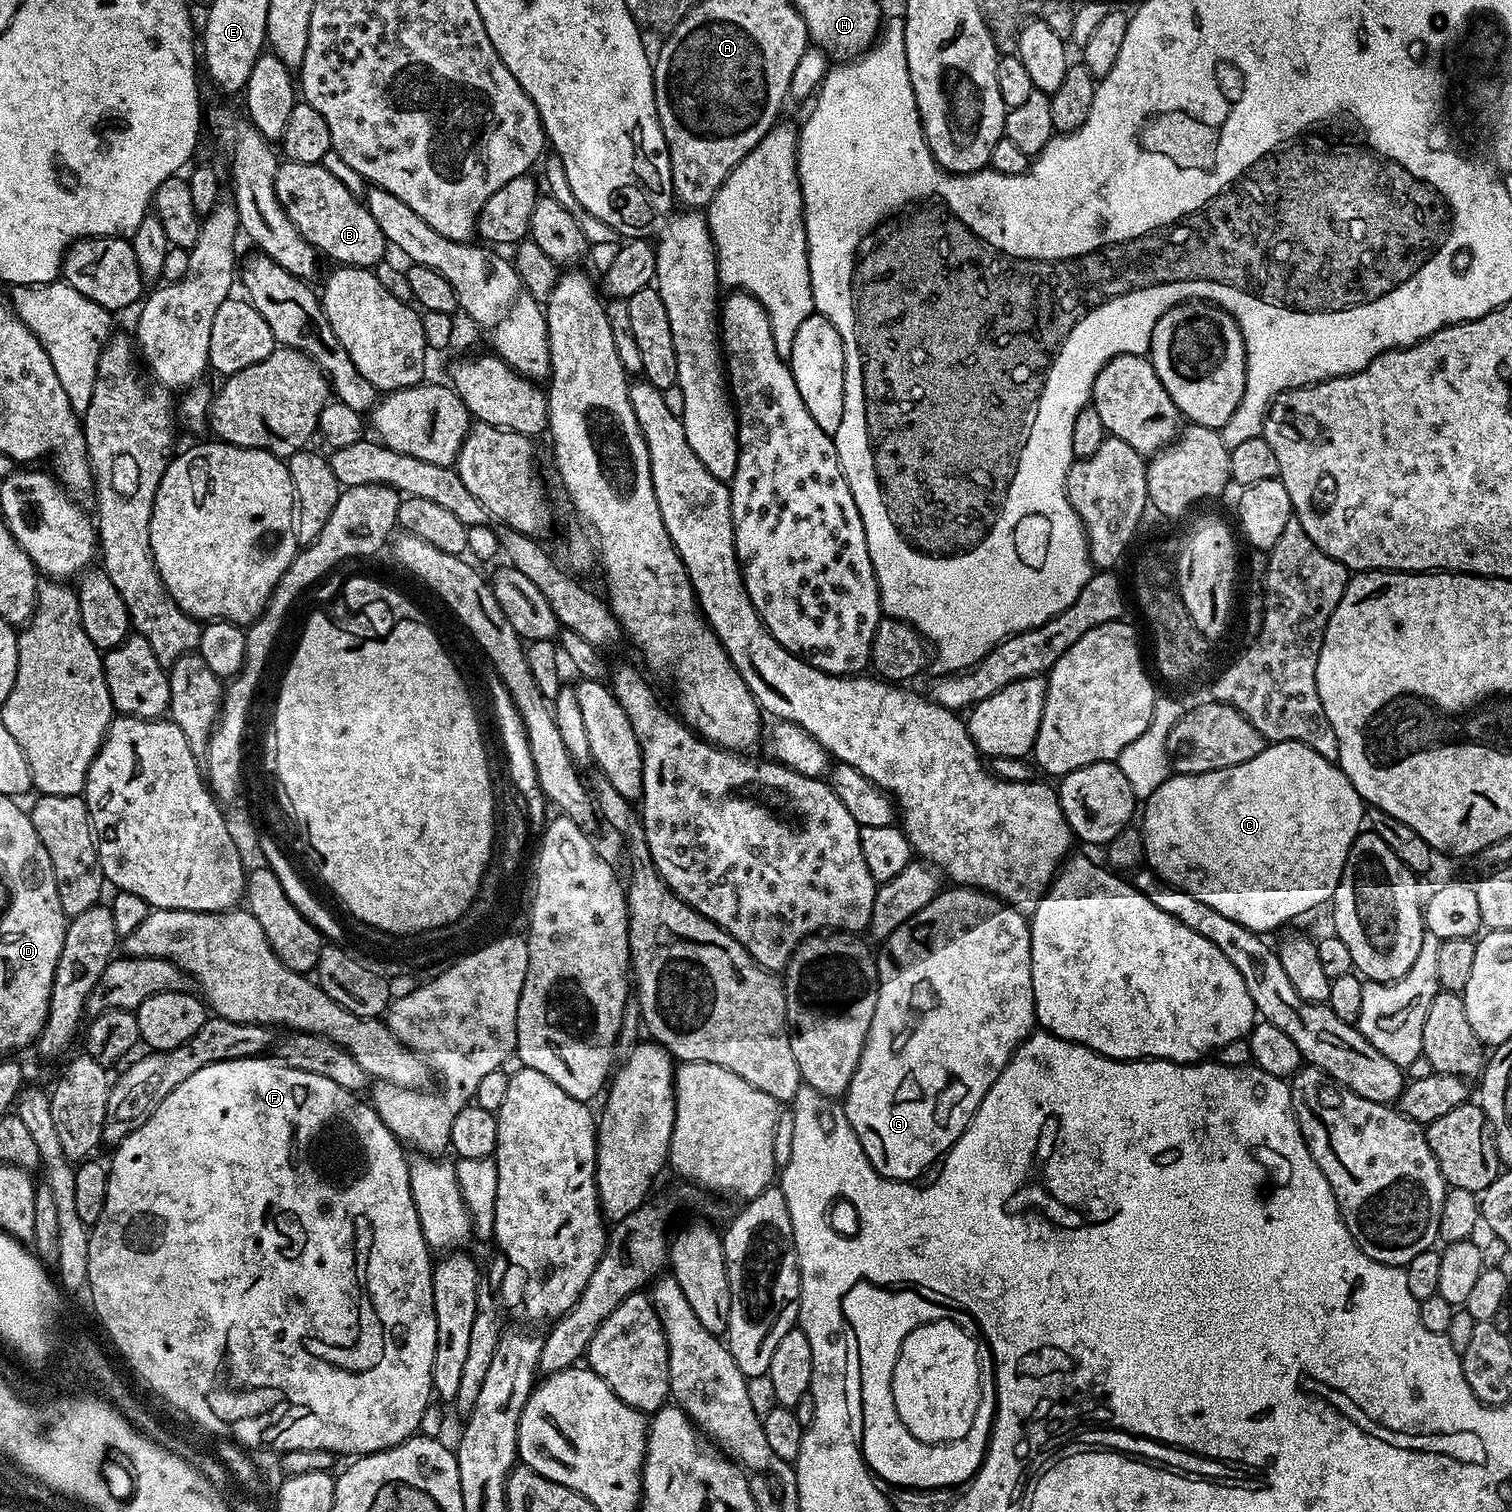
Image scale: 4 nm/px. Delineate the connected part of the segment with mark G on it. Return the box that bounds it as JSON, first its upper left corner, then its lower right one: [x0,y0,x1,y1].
[842,886,1037,1181]

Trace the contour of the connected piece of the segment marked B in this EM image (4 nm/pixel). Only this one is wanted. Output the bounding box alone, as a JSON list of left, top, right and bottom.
[276,160,386,268]

